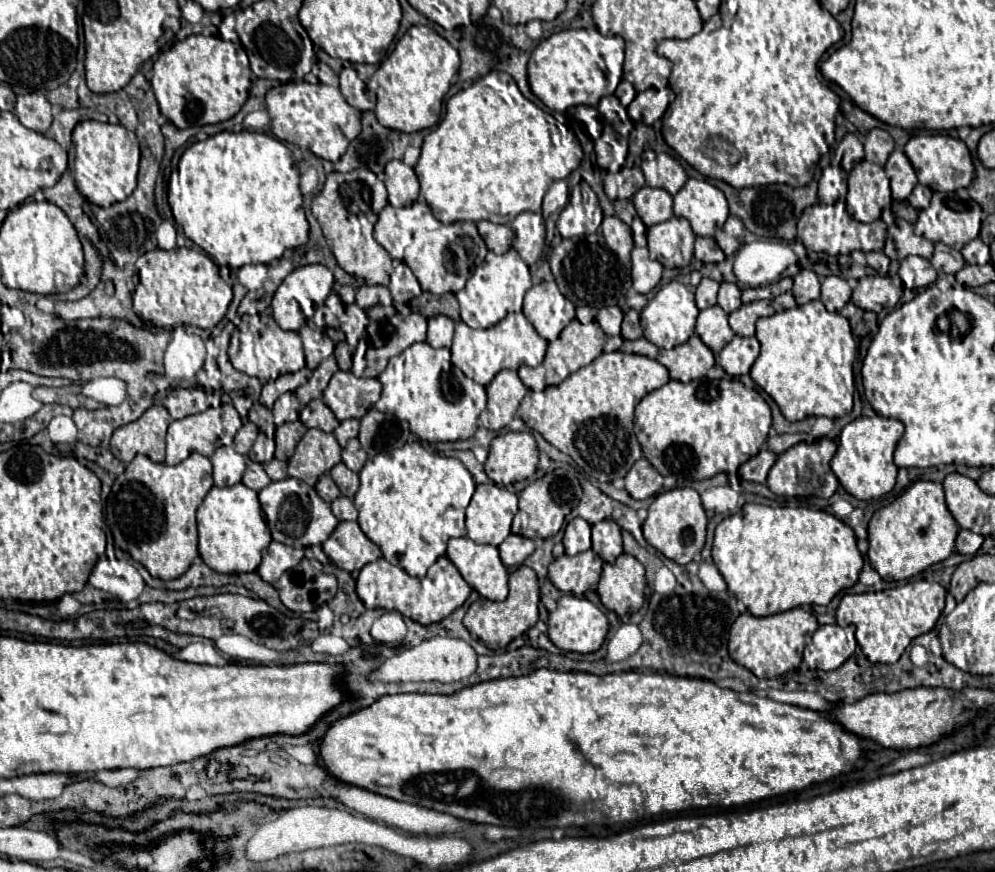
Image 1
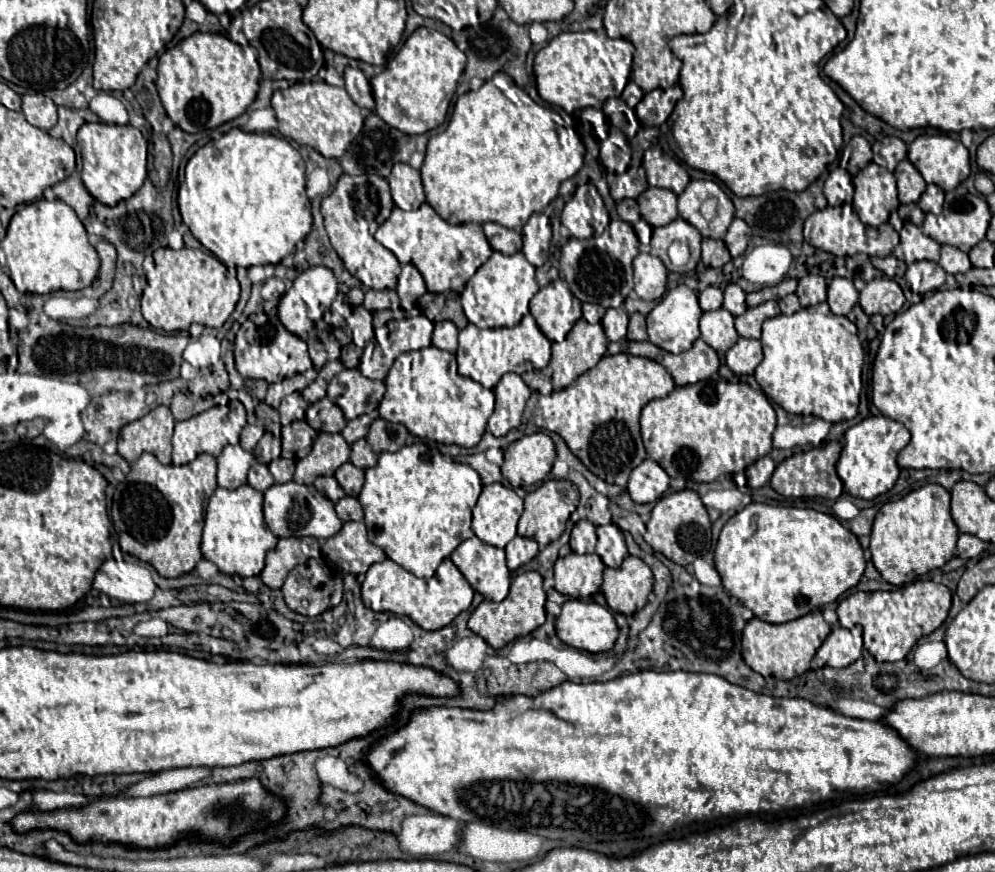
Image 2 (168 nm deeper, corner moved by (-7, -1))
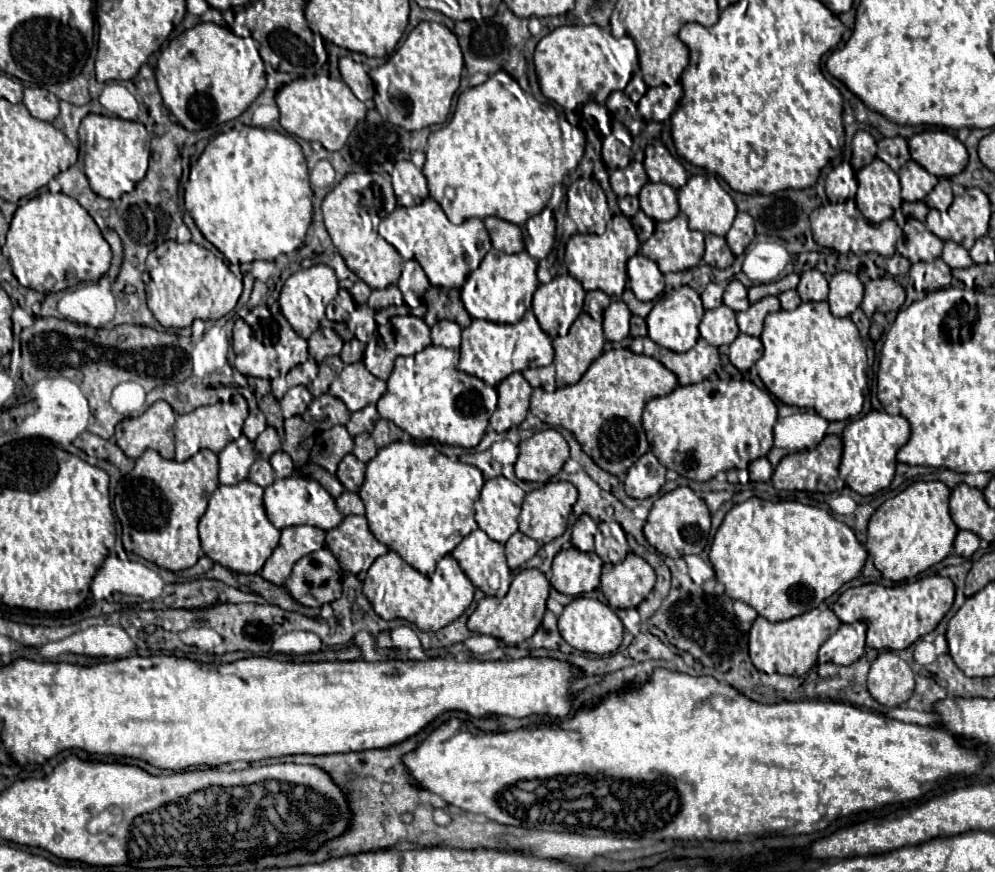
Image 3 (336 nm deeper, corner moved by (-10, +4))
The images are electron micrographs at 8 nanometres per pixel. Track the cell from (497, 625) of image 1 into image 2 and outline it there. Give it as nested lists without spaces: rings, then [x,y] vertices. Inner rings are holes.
[[[529,570],[519,574],[513,584],[511,592],[503,602],[493,602],[493,600],[483,600],[471,614],[467,626],[479,634],[487,644],[491,644],[495,650],[503,648],[505,644],[523,638],[531,634],[535,628],[539,628],[545,622],[545,590],[543,590],[543,578],[539,572]]]

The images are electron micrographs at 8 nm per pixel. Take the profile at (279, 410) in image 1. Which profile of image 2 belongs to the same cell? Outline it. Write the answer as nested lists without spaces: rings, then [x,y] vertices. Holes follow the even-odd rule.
[[[293,392],[289,396],[285,396],[281,400],[281,406],[279,406],[279,414],[281,414],[281,424],[287,426],[289,422],[295,422],[295,420],[303,420],[305,418],[305,410],[307,410],[307,402],[301,398],[299,392]]]

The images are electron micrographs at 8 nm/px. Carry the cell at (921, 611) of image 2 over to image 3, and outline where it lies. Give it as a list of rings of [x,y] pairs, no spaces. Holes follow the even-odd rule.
[[[940,575],[922,577],[912,583],[900,583],[894,587],[868,583],[846,589],[834,603],[834,613],[844,624],[864,621],[868,625],[868,641],[866,641],[868,647],[878,651],[882,649],[900,651],[910,647],[926,633],[930,633],[948,613],[954,597],[954,583],[950,581],[950,577],[940,577]]]

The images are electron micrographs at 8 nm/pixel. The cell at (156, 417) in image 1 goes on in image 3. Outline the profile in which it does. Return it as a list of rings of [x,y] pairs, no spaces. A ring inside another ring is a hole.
[[[156,401],[140,417],[122,419],[116,425],[116,443],[126,457],[138,459],[146,449],[174,459],[176,413],[166,401]]]

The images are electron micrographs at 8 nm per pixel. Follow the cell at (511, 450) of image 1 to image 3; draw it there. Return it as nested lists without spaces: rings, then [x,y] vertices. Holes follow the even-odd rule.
[[[546,429],[534,433],[530,439],[520,443],[520,457],[514,465],[516,477],[522,481],[546,483],[562,469],[568,457],[570,447],[558,431]]]

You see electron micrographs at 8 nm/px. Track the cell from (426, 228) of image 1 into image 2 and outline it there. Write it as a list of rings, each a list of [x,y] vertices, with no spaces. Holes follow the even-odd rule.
[[[421,204],[417,210],[411,210],[411,212],[393,208],[391,216],[375,232],[375,240],[383,244],[387,250],[391,250],[402,265],[407,262],[413,264],[421,272],[427,284],[427,290],[437,292],[437,294],[439,292],[461,292],[467,280],[475,274],[475,270],[483,262],[487,262],[489,256],[493,254],[481,224],[447,224],[429,204]],[[465,260],[469,264],[465,264]],[[465,266],[467,266],[467,272],[465,272]]]

